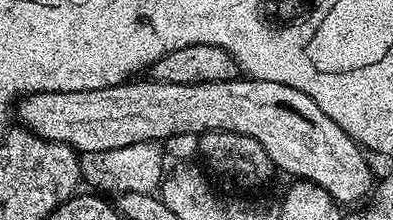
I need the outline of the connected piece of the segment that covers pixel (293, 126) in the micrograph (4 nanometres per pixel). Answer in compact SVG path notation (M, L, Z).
M246 76L232 82L209 82L208 84L168 84L145 80L121 82L118 86L105 86L99 90L73 90L72 92L36 92L27 94L17 103L16 118L25 129L31 130L44 140L52 140L60 144L68 144L79 155L88 152L108 152L129 146L141 147L142 142L158 142L161 138L178 138L181 134L201 136L209 130L227 130L244 136L252 136L268 152L279 171L282 170L294 180L305 180L312 184L320 184L328 196L332 196L340 204L362 204L370 197L375 185L376 174L370 171L366 163L367 155L363 147L348 136L332 120L332 116L324 116L320 104L304 96L304 92L296 92L296 88L288 88L288 84L275 82L255 82Z

